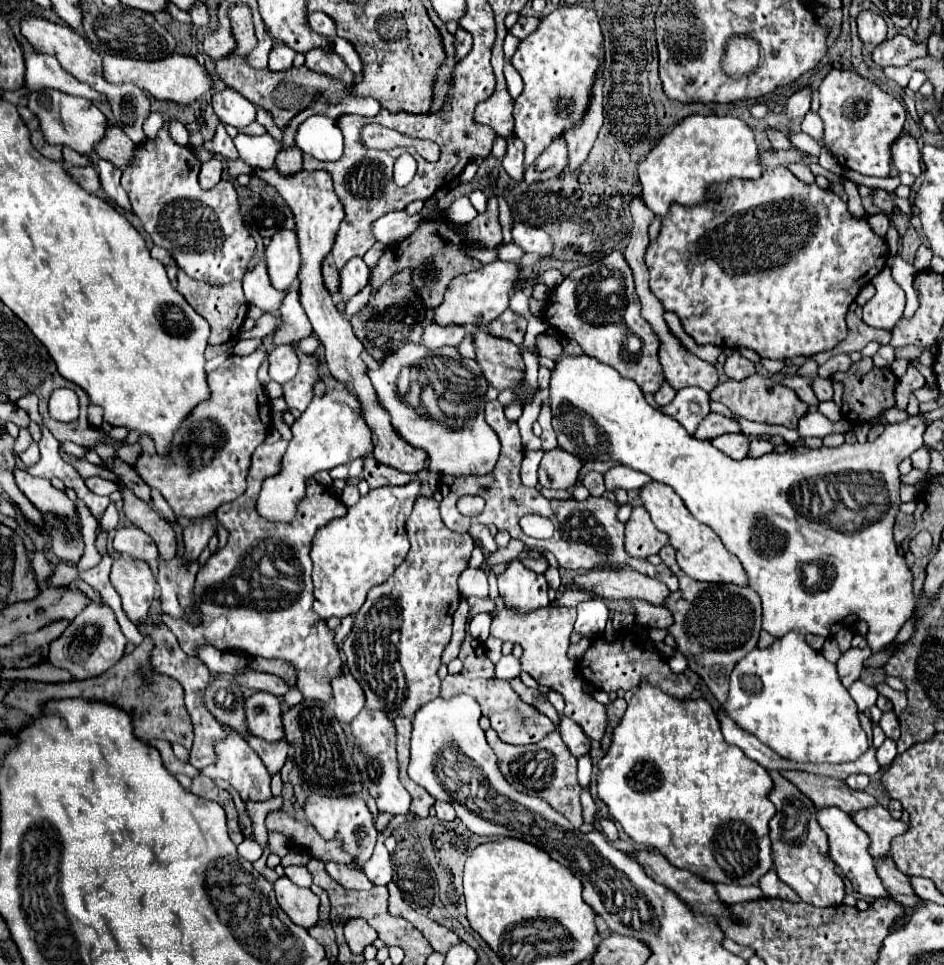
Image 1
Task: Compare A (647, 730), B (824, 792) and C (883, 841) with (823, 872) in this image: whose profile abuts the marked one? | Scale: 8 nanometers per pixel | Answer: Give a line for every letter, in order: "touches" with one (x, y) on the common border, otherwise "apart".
A: touches (771, 818)
B: touches (798, 789)
C: apart

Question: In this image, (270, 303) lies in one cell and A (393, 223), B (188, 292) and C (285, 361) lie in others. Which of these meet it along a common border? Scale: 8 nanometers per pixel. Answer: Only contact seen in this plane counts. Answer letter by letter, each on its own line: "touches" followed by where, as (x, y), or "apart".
A: apart
B: touches (244, 293)
C: apart

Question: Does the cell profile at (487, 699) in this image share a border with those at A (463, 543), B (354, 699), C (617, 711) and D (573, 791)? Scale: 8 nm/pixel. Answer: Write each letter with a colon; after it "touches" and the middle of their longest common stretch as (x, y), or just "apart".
A: touches (440, 688)
B: apart
C: apart
D: touches (519, 744)

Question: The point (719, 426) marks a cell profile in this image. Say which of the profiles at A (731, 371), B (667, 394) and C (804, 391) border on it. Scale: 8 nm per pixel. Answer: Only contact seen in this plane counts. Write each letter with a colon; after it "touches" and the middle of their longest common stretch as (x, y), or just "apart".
A: apart
B: apart
C: apart

